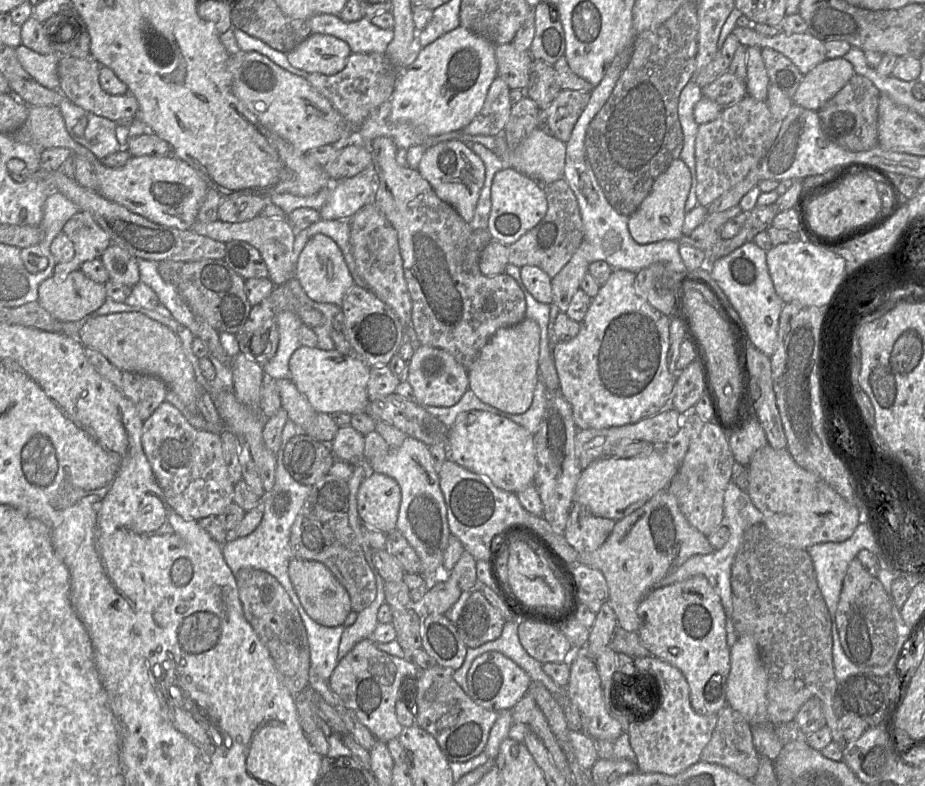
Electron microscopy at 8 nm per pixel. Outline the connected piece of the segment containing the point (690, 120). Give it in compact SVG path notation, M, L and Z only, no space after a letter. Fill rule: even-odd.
M691 79L681 91L678 102L678 118L684 137L682 161L687 165L691 173L691 187L684 207L685 213L690 212L698 205L695 141L699 125L694 119L694 108L702 97L702 89Z

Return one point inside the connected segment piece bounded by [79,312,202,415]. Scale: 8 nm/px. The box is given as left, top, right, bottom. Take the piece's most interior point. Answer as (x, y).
(131, 341)

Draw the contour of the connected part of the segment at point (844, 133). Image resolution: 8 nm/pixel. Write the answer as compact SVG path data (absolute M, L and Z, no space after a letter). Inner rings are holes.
M854 74L846 85L820 110L821 128L834 143L851 151L867 151L878 145L878 103L880 92L870 79Z

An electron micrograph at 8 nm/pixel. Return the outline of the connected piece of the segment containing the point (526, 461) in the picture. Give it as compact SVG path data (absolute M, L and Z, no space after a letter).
M479 410L460 413L449 428L448 458L512 493L533 484L537 471L534 435L508 418Z

